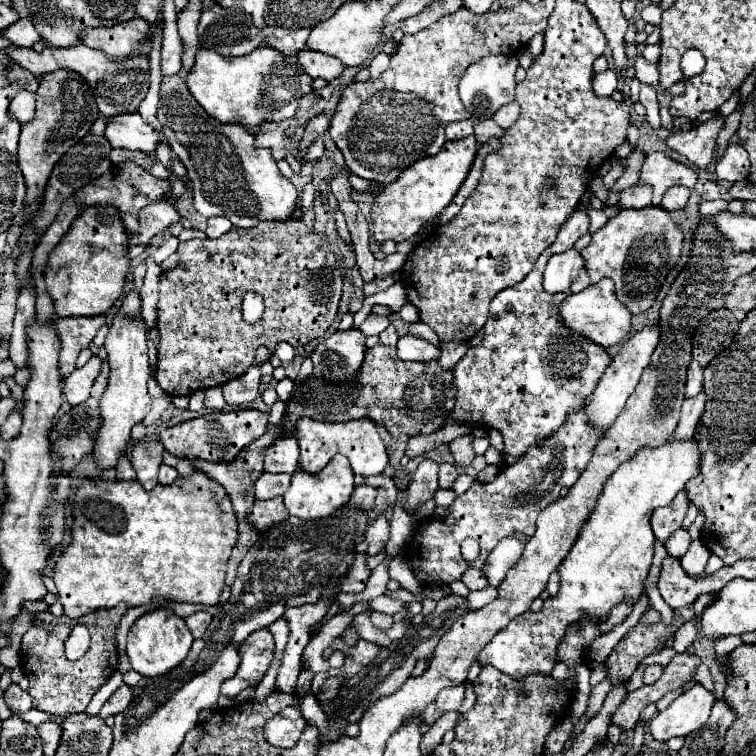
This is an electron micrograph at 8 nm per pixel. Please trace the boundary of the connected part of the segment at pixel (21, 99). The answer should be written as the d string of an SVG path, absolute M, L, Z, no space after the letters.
M20 91L12 99L12 109L14 117L18 117L20 123L26 123L34 117L34 93L32 91Z

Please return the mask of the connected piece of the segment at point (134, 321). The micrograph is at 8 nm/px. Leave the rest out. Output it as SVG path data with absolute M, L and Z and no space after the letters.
M132 287L126 293L126 297L122 299L122 305L120 305L118 313L114 315L110 333L104 341L104 347L108 353L110 377L108 377L108 389L100 397L102 427L96 435L96 447L94 447L94 459L102 469L116 465L118 453L126 451L132 425L140 423L146 417L146 413L150 411L148 381L154 377L154 369L148 361L146 329L148 327L142 317L142 299L140 299L140 293L136 291L136 287Z

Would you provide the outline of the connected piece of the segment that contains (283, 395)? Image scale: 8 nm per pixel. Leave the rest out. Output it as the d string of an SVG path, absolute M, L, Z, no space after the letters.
M284 377L282 381L278 381L276 383L276 393L278 393L278 397L282 399L282 401L288 401L290 399L290 395L292 395L292 389L294 389L294 383L292 383L292 379L288 379L288 377Z

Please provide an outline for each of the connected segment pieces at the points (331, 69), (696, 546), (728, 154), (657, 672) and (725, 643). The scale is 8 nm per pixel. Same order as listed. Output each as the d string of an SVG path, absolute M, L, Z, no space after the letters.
M302 49L298 53L298 63L314 79L322 77L322 79L330 81L330 79L340 77L344 71L344 65L336 57L330 57L326 53L316 53L312 49Z
M698 539L698 541L692 541L690 543L688 553L680 561L682 561L682 567L688 569L688 573L696 577L696 575L702 575L704 573L704 567L708 563L708 557L710 557L710 553L704 549L704 543Z
M730 143L724 151L724 155L716 161L718 179L728 181L728 183L736 183L736 181L746 179L748 169L750 169L748 151L738 143Z
M648 665L648 667L644 669L644 683L646 683L646 685L656 683L662 673L664 673L664 667L662 667L662 665Z
M730 635L730 637L722 637L722 639L714 641L714 645L716 645L716 655L720 657L720 655L728 655L728 653L732 653L732 649L740 647L742 639L738 635Z

